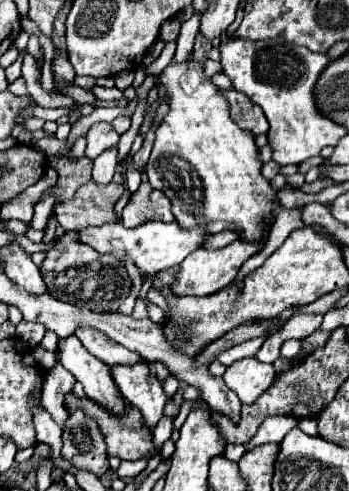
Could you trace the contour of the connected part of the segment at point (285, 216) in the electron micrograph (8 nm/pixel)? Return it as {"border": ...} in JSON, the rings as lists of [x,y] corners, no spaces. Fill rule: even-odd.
{"border":[[[303,207],[293,209],[281,208],[278,211],[267,243],[258,254],[252,256],[242,265],[238,275],[235,277],[234,282],[238,287],[242,287],[242,279],[262,266],[264,261],[283,244],[293,230],[305,227],[301,218],[302,209]]]}

